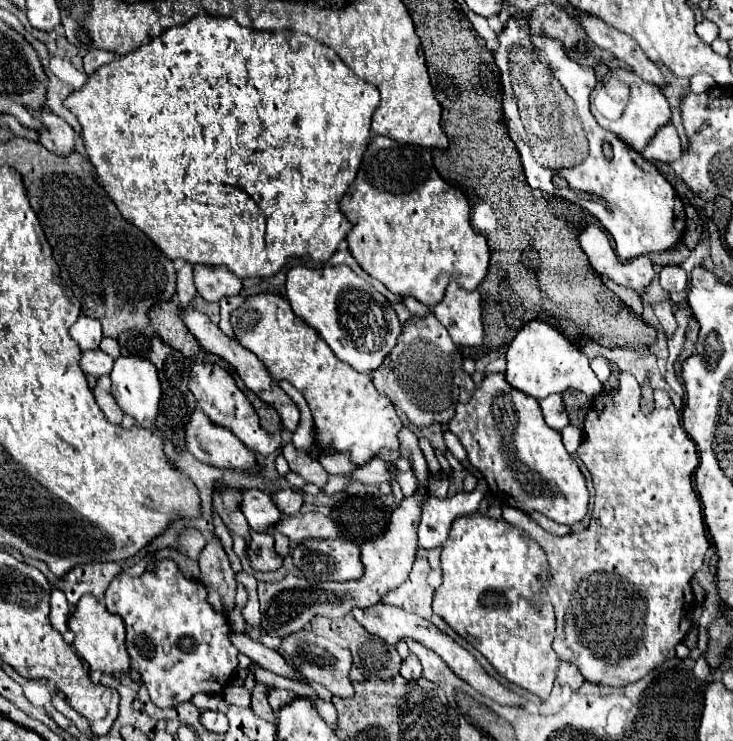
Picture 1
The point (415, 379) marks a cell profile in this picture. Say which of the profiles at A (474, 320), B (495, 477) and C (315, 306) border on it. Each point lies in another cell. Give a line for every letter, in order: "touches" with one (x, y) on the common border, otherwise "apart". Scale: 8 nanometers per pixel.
A: touches (445, 328)
B: touches (461, 402)
C: touches (390, 350)

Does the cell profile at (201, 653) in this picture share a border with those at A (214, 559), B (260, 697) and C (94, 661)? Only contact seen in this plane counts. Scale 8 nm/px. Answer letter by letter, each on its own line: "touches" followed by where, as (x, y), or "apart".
A: touches (208, 600)
B: apart
C: touches (125, 630)

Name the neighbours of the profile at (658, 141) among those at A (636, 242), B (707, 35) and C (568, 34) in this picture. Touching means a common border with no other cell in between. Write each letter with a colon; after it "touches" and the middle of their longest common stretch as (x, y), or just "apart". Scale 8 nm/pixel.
A: touches (645, 157)
B: apart
C: apart

